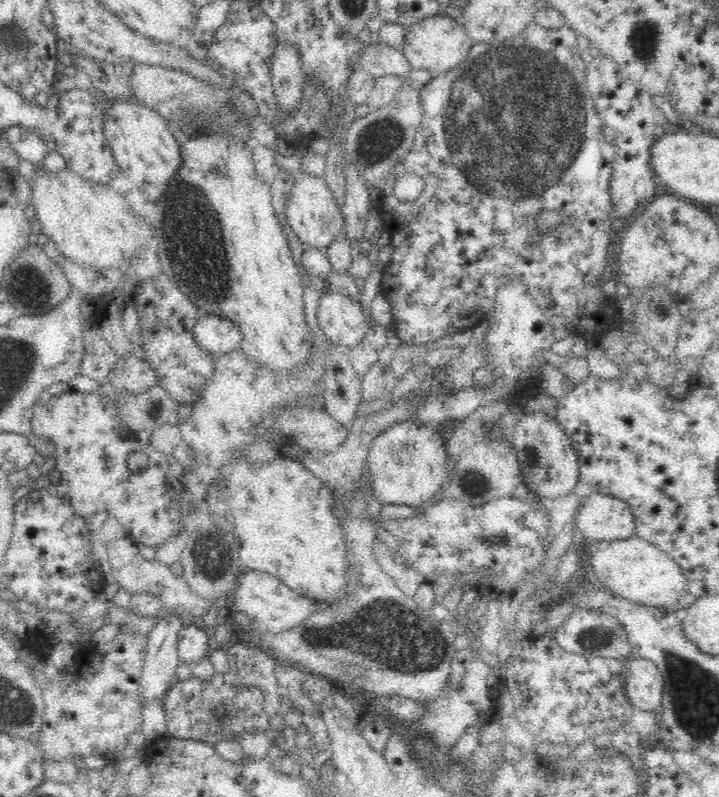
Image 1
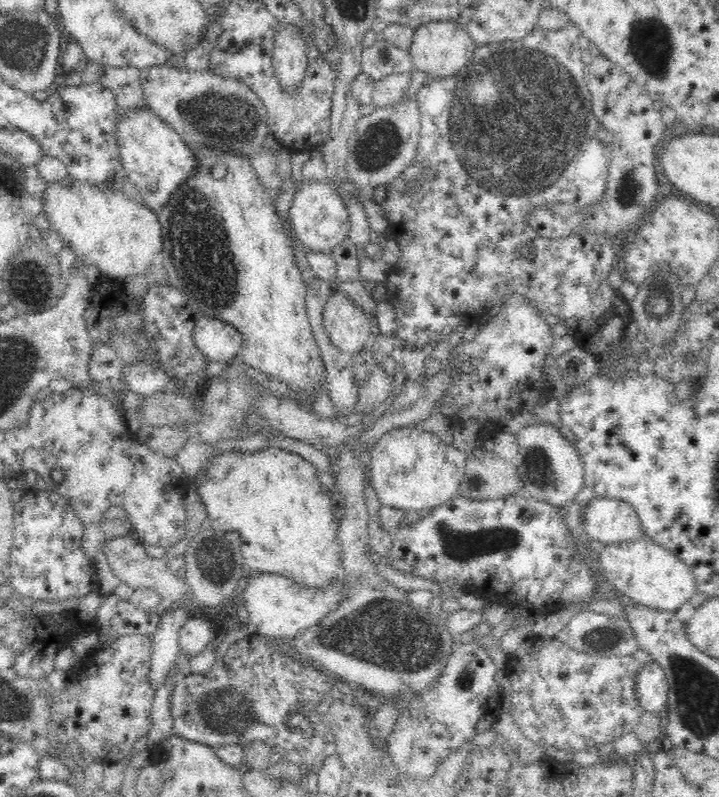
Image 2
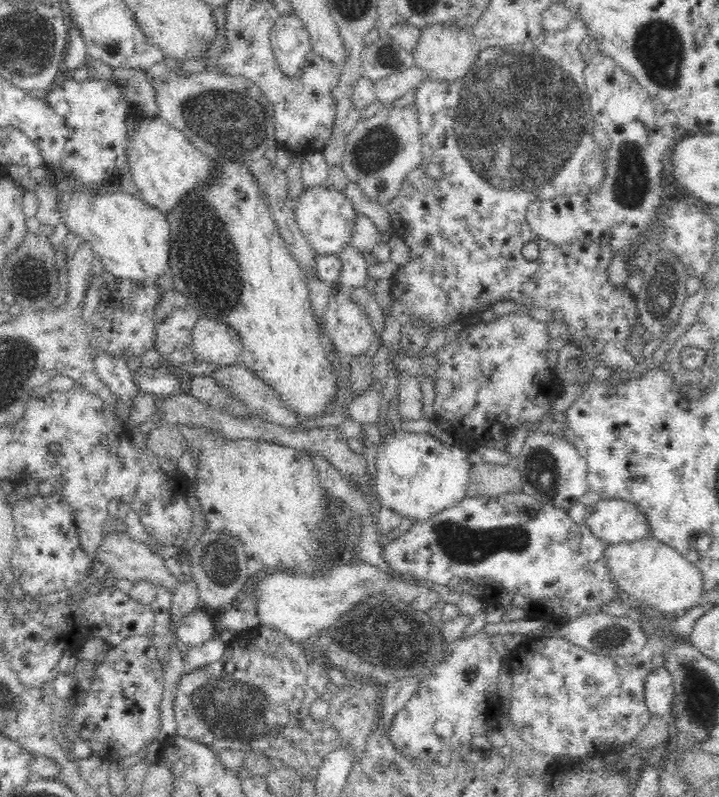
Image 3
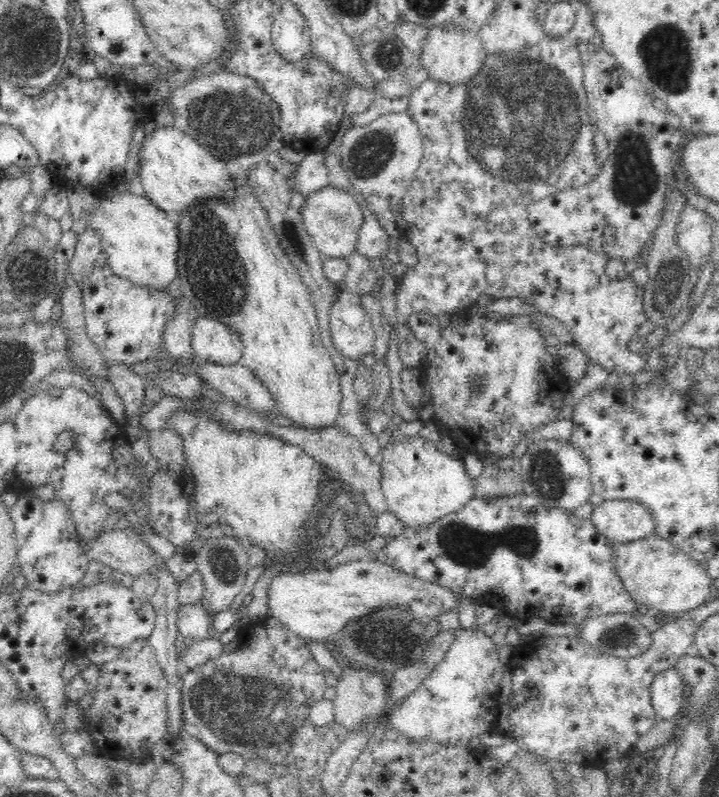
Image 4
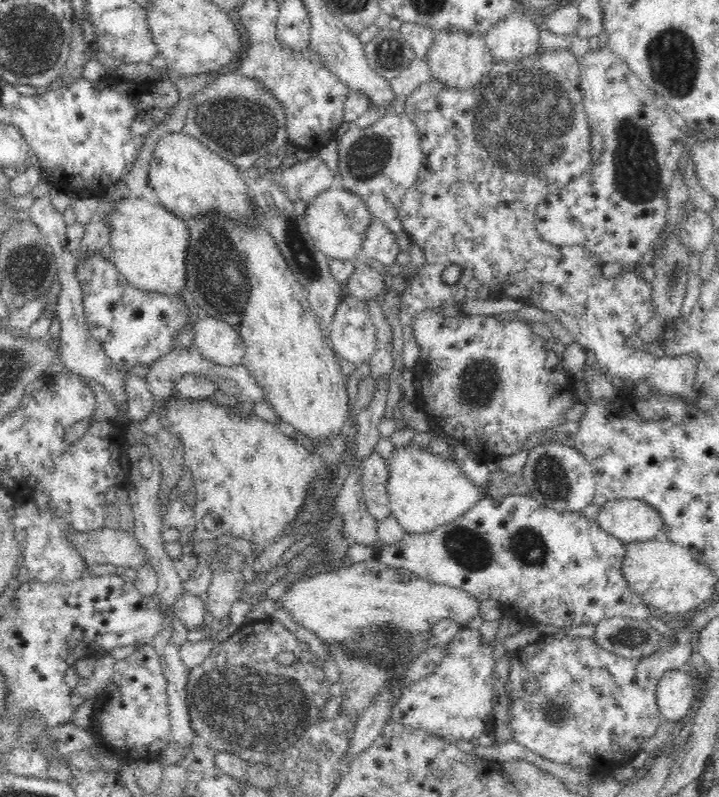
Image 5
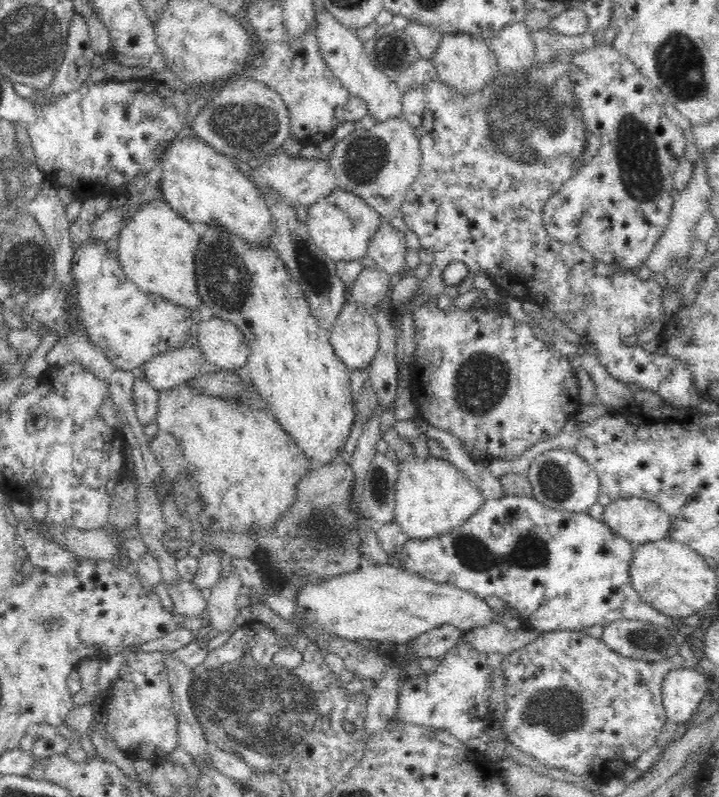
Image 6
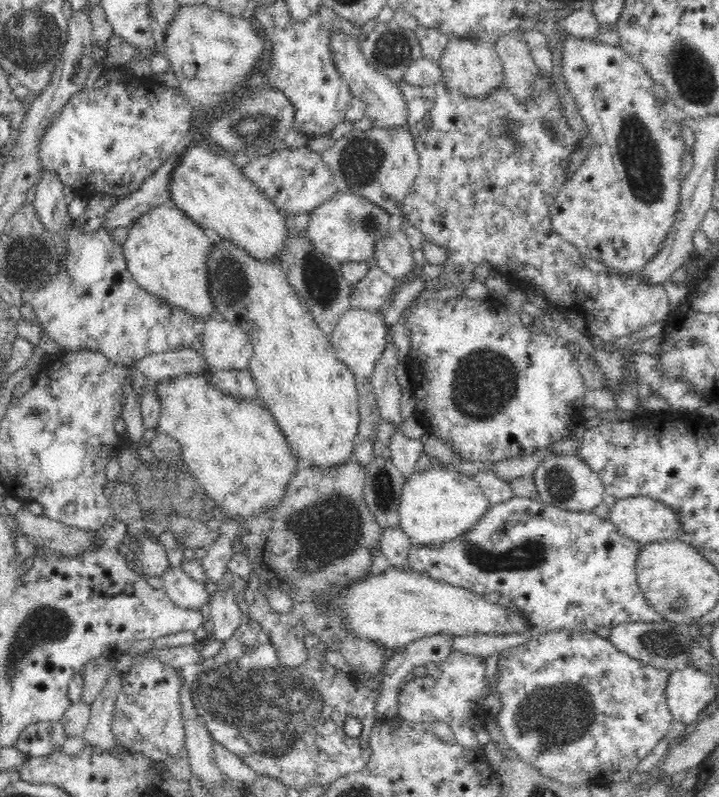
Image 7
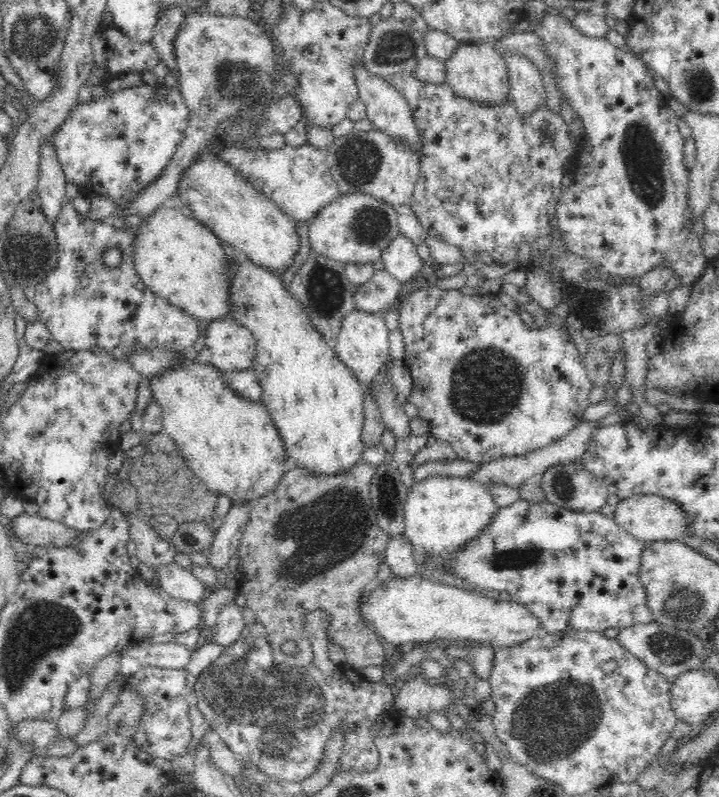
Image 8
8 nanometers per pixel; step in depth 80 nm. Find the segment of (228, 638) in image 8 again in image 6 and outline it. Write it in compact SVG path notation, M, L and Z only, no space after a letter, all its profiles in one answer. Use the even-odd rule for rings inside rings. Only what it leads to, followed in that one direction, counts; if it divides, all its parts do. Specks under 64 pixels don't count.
M226 557L222 567L228 566L228 572L220 575L220 580L211 587L212 594L207 601L207 610L212 622L213 634L221 633L230 629L236 614L238 606L236 600L240 597L240 589L243 587L242 580L238 576L234 560Z

